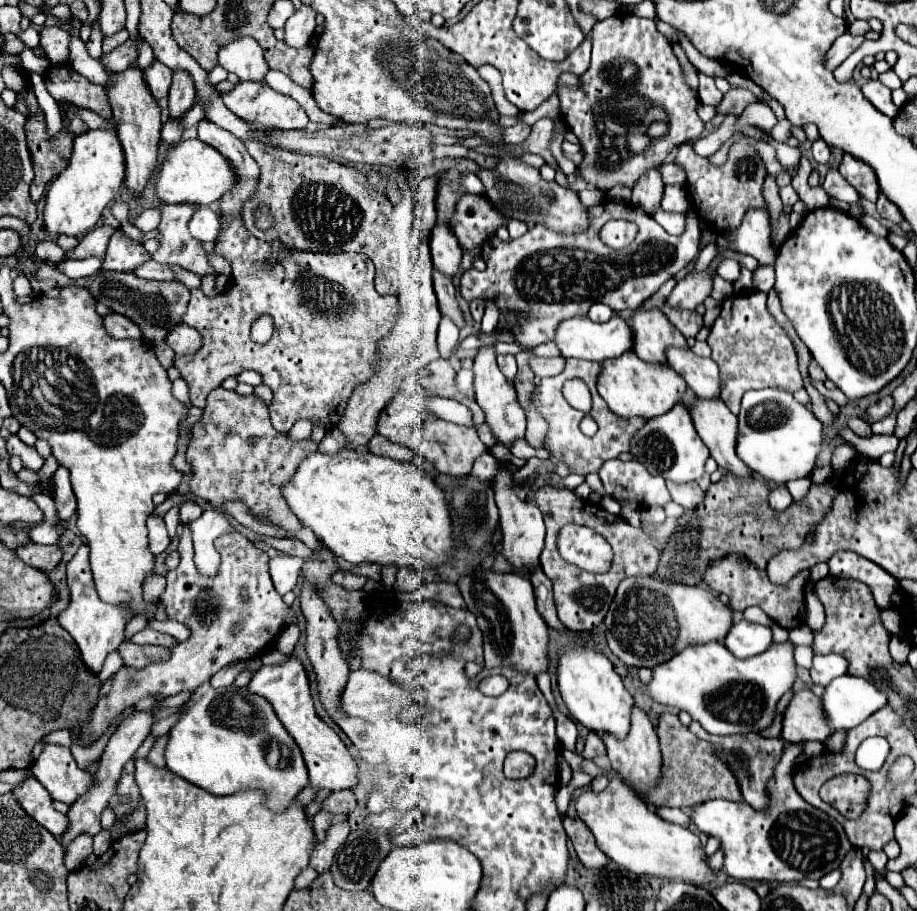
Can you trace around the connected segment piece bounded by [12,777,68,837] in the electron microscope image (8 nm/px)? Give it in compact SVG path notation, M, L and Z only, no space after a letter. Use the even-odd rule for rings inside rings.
M28 777L22 781L22 785L18 789L12 791L14 799L20 803L20 807L32 817L36 819L42 827L46 827L52 835L62 835L68 827L68 817L58 813L52 805L52 797L48 795L48 791L44 791L42 783L36 781L36 777Z

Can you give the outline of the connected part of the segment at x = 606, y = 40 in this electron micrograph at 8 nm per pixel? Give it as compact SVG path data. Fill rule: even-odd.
M616 13L604 21L598 21L592 29L592 63L584 75L578 77L580 85L570 89L562 85L558 89L560 111L566 125L576 133L584 147L584 161L580 165L582 177L598 189L612 189L614 185L634 185L634 181L650 167L664 163L666 155L688 139L696 139L704 123L696 115L698 93L682 81L682 69L672 53L672 45L658 33L652 19L642 19L632 13ZM656 109L664 109L666 119L652 115ZM632 141L646 141L646 149L632 147Z

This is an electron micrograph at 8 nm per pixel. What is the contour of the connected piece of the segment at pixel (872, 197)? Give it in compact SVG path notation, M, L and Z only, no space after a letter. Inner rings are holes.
M844 155L840 163L842 177L868 201L876 203L878 199L878 183L872 169L860 159L852 159L852 155Z

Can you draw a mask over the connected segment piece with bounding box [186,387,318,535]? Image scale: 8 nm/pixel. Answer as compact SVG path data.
M218 387L210 391L200 421L188 431L186 461L192 467L188 493L218 511L228 501L240 501L256 519L270 521L288 535L294 535L302 523L280 495L280 483L290 479L300 459L316 449L318 445L310 437L292 441L288 433L276 431L270 423L268 405L258 395L238 395L236 391Z

